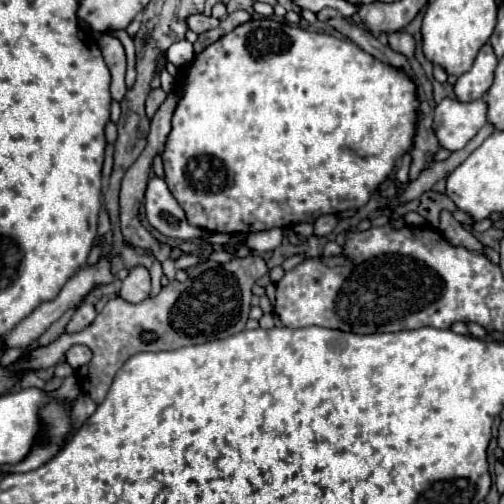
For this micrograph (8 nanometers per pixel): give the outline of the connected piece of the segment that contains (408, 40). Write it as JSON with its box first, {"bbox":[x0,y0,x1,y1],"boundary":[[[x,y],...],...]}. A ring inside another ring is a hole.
{"bbox":[388,31,416,57],"boundary":[[[396,31],[396,33],[390,33],[388,35],[388,47],[396,53],[402,53],[406,57],[412,57],[414,55],[414,49],[416,49],[416,43],[412,39],[412,35],[408,35],[406,31]]]}

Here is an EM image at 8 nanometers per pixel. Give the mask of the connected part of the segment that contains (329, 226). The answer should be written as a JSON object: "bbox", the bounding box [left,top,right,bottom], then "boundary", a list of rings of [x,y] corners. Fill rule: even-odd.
{"bbox":[316,215,338,235],"boundary":[[[320,215],[316,219],[316,235],[328,235],[338,223],[336,215]]]}

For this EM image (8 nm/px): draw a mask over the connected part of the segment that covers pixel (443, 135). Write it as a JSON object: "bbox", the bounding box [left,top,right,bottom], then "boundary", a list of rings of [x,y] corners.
{"bbox":[434,99,486,151],"boundary":[[[444,99],[434,109],[434,133],[440,147],[448,151],[462,149],[486,125],[486,101],[462,103]]]}

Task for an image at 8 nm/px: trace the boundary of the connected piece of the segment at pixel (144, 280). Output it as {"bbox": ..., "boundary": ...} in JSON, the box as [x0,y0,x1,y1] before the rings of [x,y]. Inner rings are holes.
{"bbox":[120,267,150,303],"boundary":[[[144,267],[130,269],[128,277],[122,281],[120,297],[128,303],[140,303],[150,295],[150,273]]]}

